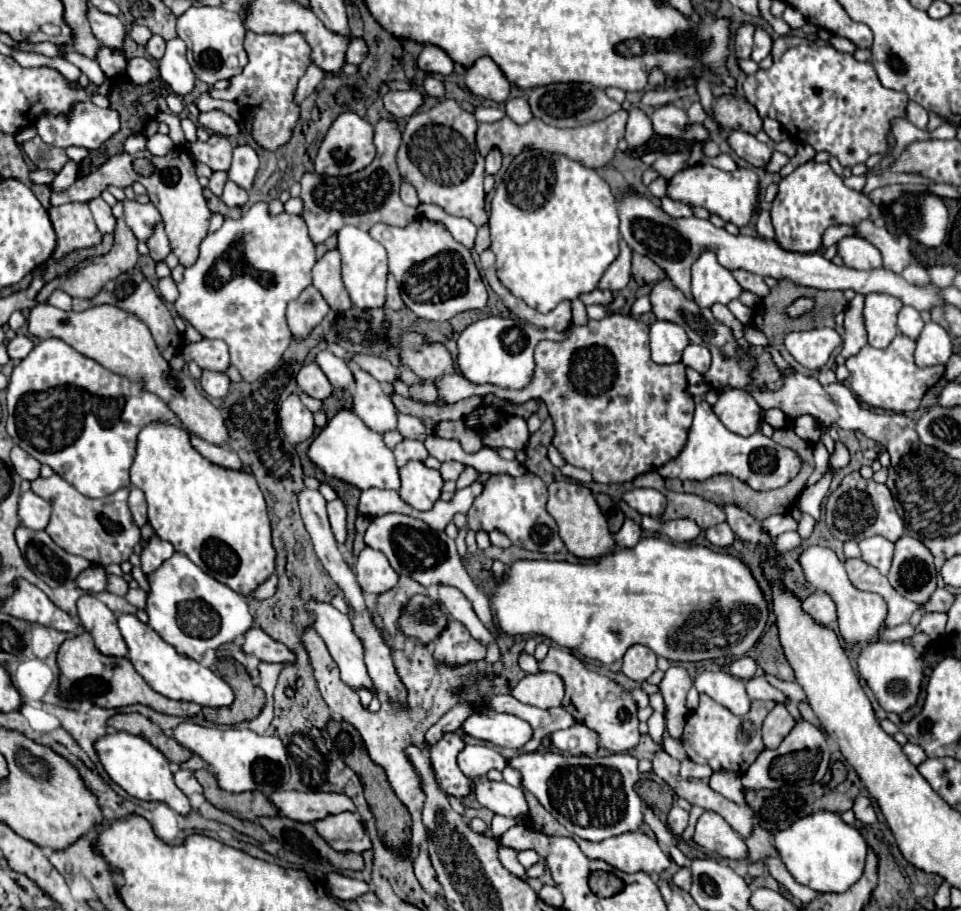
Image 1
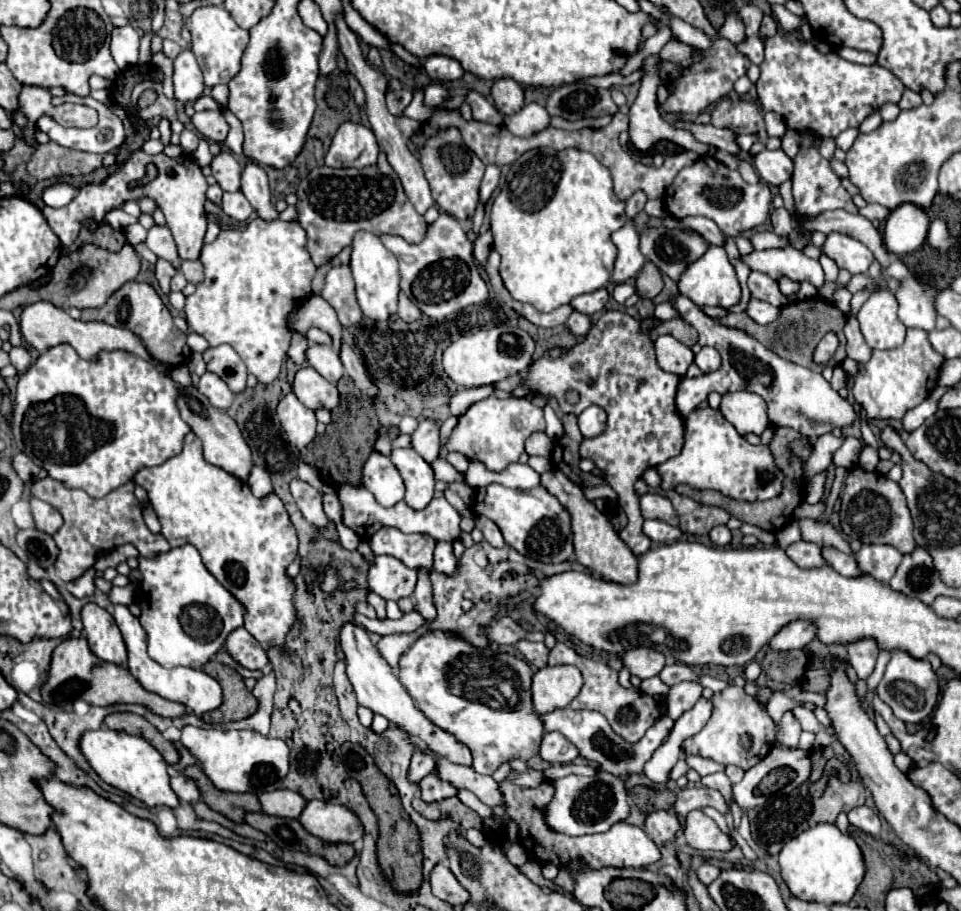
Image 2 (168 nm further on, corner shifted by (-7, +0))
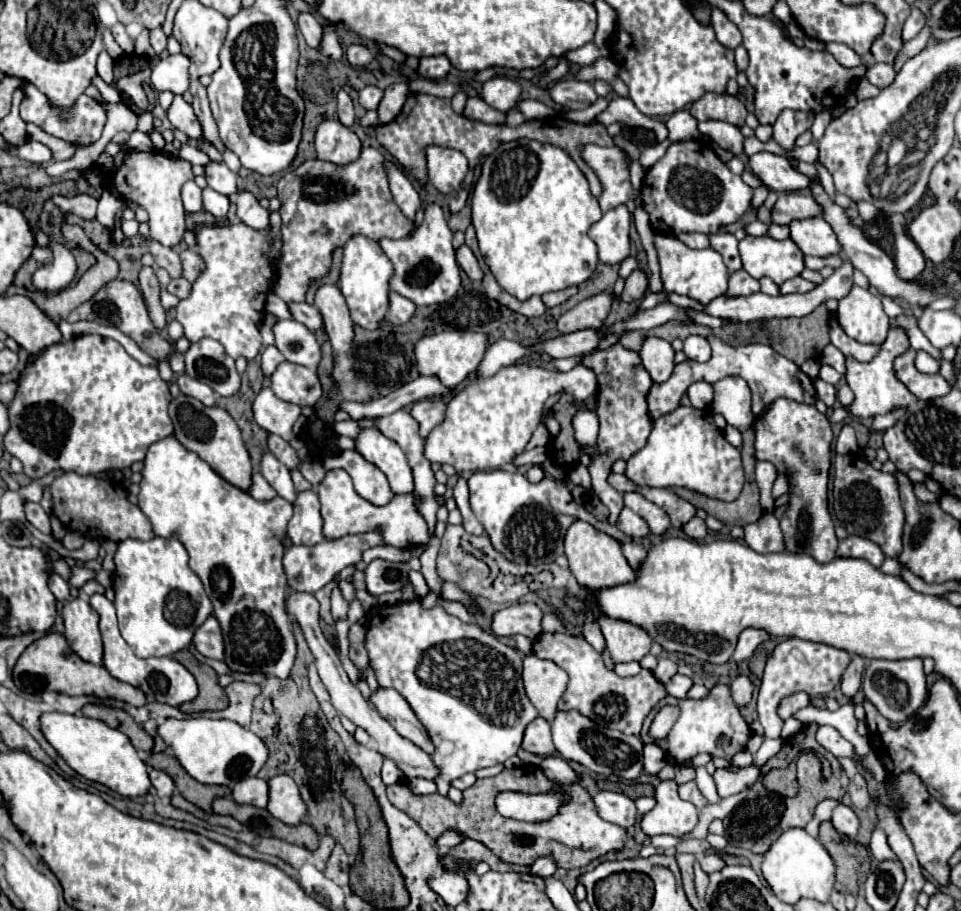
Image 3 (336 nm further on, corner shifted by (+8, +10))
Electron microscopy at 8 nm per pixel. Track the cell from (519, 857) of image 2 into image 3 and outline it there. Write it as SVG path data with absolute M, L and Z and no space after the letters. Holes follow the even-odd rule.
M446 830L438 840L436 840L436 844L438 846L448 846L448 848L454 848L454 846L458 846L458 844L462 844L466 840L466 836L464 834L460 834L458 830Z

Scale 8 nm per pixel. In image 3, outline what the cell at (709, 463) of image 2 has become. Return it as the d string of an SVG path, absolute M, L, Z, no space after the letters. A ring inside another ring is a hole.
M678 406L674 412L654 420L648 444L628 460L626 476L640 486L682 486L700 494L732 502L742 492L744 480L732 480L744 474L740 450L726 442L716 428L712 412L694 406Z

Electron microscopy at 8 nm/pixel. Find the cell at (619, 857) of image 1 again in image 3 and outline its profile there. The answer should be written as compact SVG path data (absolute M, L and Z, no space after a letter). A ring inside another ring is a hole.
M520 766L520 768L512 768L512 770L504 768L498 776L492 776L492 778L476 780L474 786L464 790L462 804L454 804L450 798L444 798L438 792L430 794L430 796L416 796L410 792L406 782L388 786L388 800L396 808L406 812L412 820L416 820L428 836L438 838L444 830L454 828L454 830L462 832L466 838L482 842L496 856L500 856L502 860L512 862L512 864L530 866L530 864L534 864L534 860L538 860L542 856L550 856L558 864L558 868L570 870L570 868L582 868L588 862L592 862L594 858L600 858L614 850L622 850L626 846L626 842L628 842L626 830L612 822L602 820L598 816L592 796L580 786L572 788L572 800L570 800L570 804L564 806L560 816L556 816L544 824L528 824L528 822L504 818L498 814L498 810L494 806L494 798L500 790L542 792L548 788L550 788L550 784L538 766Z

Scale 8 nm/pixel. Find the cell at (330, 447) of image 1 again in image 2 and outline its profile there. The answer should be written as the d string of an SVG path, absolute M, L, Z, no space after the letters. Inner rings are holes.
M373 452L363 466L363 486L373 492L381 506L393 506L405 496L399 470L395 470L393 462L379 452Z

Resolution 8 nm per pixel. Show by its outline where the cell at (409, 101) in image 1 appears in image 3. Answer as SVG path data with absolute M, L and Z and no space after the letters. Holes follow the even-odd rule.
M366 86L360 90L360 104L370 110L370 108L378 108L380 100L384 96L384 90L378 88L378 86Z

